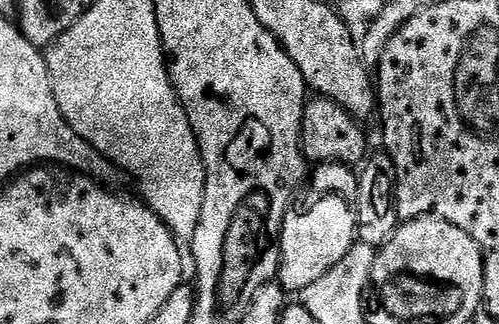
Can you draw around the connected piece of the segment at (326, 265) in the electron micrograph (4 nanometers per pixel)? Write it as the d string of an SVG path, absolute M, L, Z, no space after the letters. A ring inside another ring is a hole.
M331 163L326 166L327 177L323 173L314 174L315 190L311 197L315 201L327 201L320 209L303 209L299 214L288 216L283 226L281 244L283 246L283 260L285 264L280 268L277 278L278 284L284 290L302 291L309 287L309 283L317 283L337 263L341 263L351 249L357 244L361 233L361 217L355 214L351 201L345 194L350 191L355 177L346 165Z

